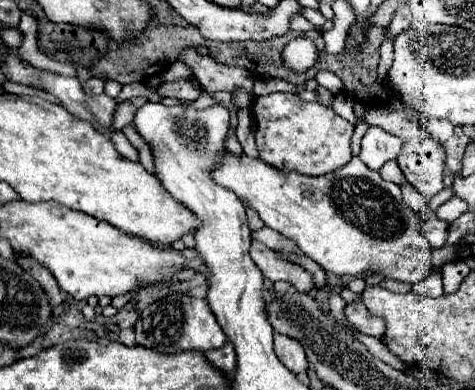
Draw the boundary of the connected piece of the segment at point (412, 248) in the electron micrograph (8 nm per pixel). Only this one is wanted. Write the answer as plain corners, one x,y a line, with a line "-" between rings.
228,152
222,158
222,164
212,172
212,178
232,190
246,208
254,208
266,226
294,240
302,252
316,260
326,272
356,278
370,270
372,274
382,274
398,282
418,284
436,270
430,260
432,246
418,228
418,214
402,202
400,186
382,180
382,176
370,170
358,156
332,174
302,176
296,172
280,172
268,164
262,164
260,158
236,158

